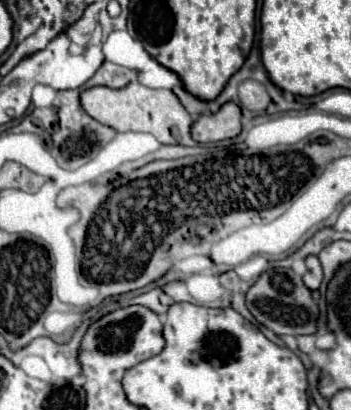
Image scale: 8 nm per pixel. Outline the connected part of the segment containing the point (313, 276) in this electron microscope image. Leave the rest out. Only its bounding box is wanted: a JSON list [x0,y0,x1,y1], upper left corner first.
[304,256,324,290]

